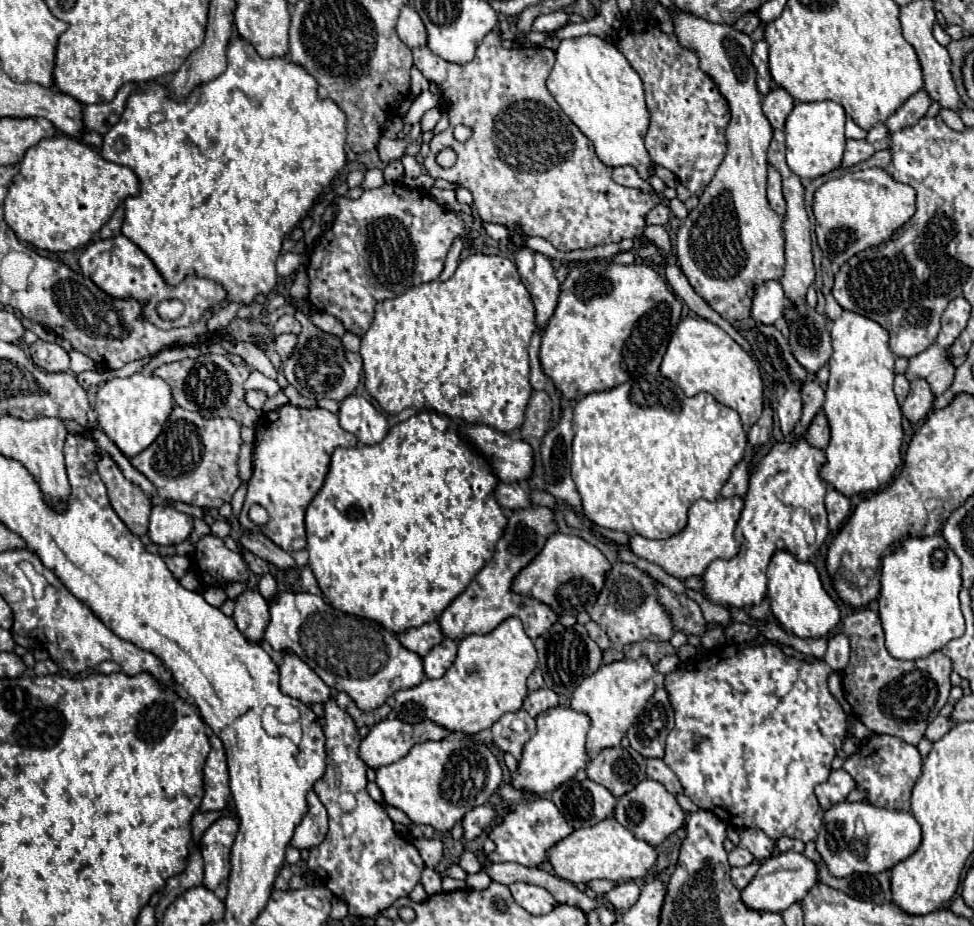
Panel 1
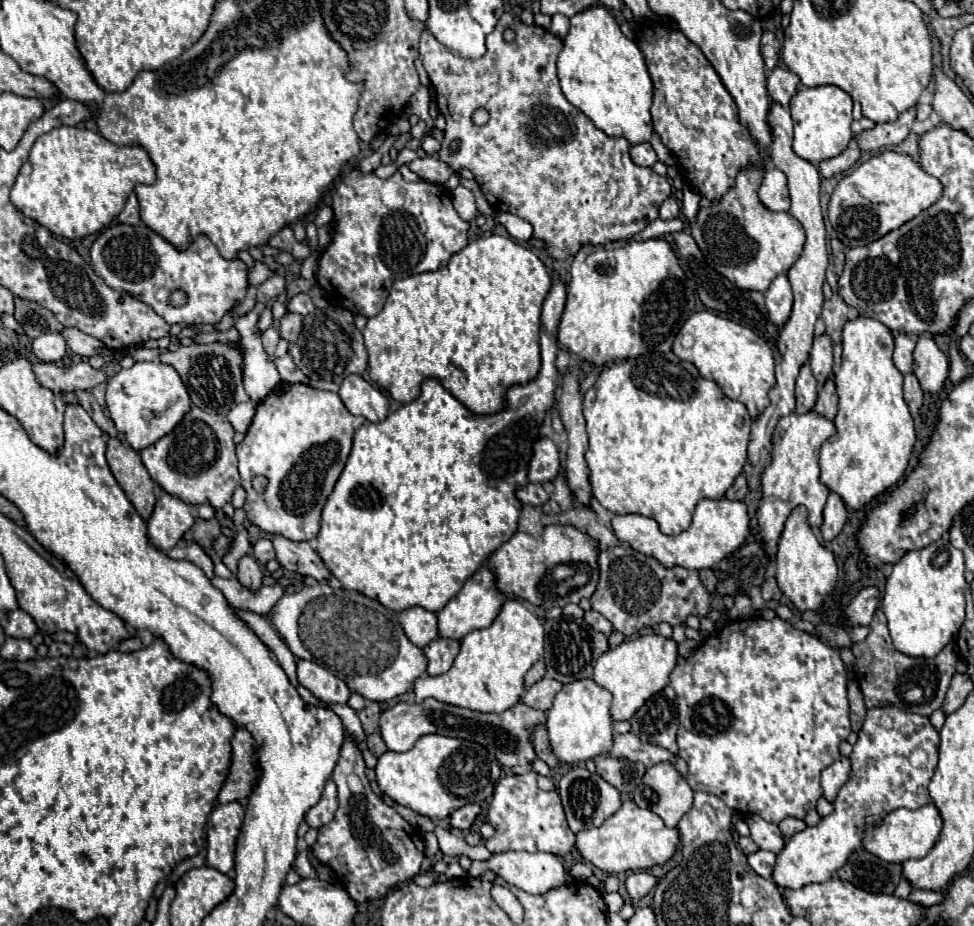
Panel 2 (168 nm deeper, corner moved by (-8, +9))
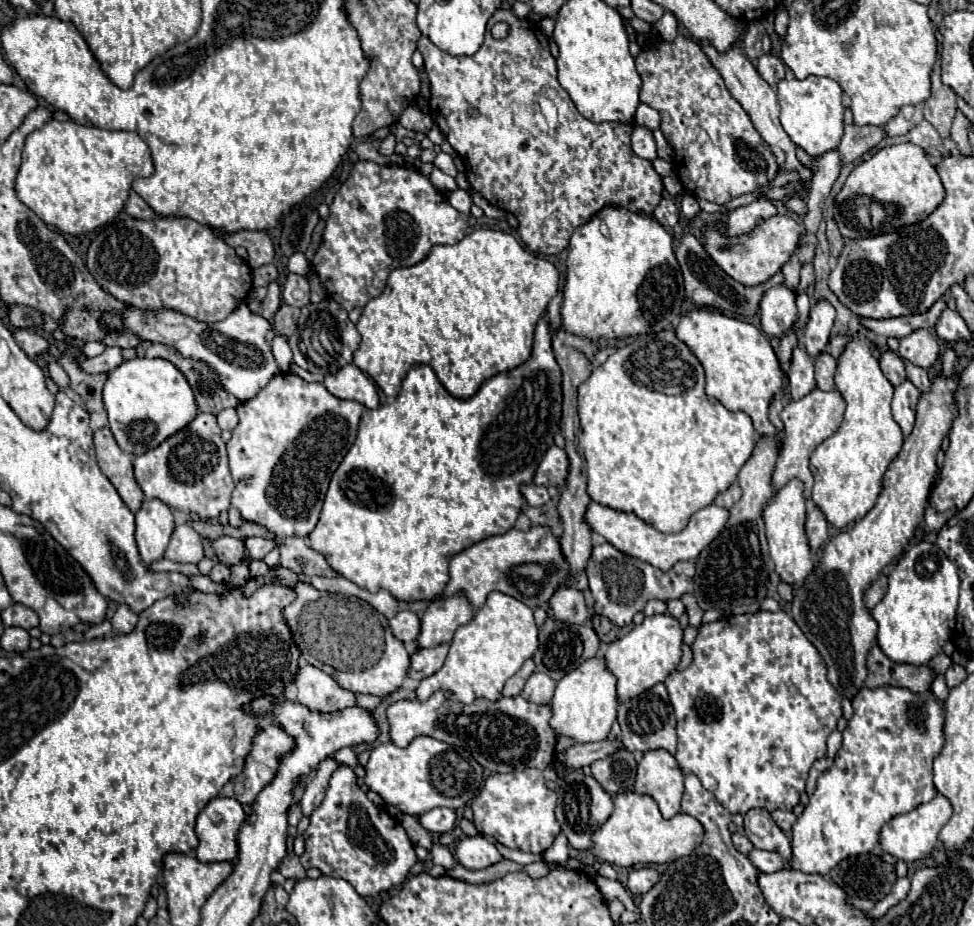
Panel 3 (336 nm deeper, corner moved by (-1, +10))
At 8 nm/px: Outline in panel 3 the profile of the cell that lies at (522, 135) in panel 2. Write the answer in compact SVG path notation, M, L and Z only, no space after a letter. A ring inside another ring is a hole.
M496 10L488 22L488 28L486 28L486 36L484 36L484 44L480 46L480 50L472 56L450 56L446 52L442 52L438 46L434 46L426 36L422 36L418 40L418 50L422 52L424 56L424 66L426 66L426 74L430 78L430 116L434 118L434 122L438 124L438 128L442 130L444 138L452 144L452 148L460 154L460 158L464 160L464 166L466 166L466 178L472 186L472 190L476 190L478 194L482 194L490 204L494 206L500 206L502 210L514 214L518 218L518 230L520 230L520 238L522 242L532 250L532 252L540 252L540 254L560 254L566 246L568 246L568 240L570 240L570 234L574 232L574 228L578 228L582 222L590 220L598 210L602 210L602 206L610 206L610 204L620 204L620 206L626 206L628 210L634 210L634 212L646 212L646 214L652 214L652 210L658 206L660 198L662 198L662 180L660 180L660 174L654 170L652 162L650 160L644 160L640 156L636 156L632 152L632 146L630 146L630 134L632 134L632 124L626 124L626 122L590 122L586 120L574 106L572 98L568 96L568 92L558 84L558 72L556 72L556 60L552 58L550 54L550 48L548 48L548 36L542 32L540 28L540 22L536 20L520 20L512 14L512 10ZM496 22L506 22L510 26L510 32L506 38L502 40L494 40L490 36L490 28L496 24Z

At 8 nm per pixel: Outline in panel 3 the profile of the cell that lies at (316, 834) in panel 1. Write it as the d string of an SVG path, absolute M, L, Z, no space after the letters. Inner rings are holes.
M326 758L326 760L320 762L320 766L312 774L312 778L306 782L304 794L302 794L302 800L300 800L300 806L302 806L304 816L310 816L322 804L324 794L326 794L326 788L328 788L328 780L330 780L332 772L338 766L340 766L340 762L336 762L334 758Z

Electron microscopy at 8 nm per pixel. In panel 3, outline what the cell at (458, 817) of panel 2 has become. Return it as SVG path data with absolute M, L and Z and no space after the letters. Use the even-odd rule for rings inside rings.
M434 808L434 810L428 810L424 812L418 822L432 834L442 834L442 832L448 832L454 828L456 824L456 812L450 810L450 808Z

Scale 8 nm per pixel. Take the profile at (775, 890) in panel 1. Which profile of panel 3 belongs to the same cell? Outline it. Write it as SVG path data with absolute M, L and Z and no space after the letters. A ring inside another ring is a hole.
M900 686L862 688L852 700L852 708L854 714L842 732L842 746L834 758L834 766L818 778L808 806L792 826L792 860L788 866L794 870L824 876L840 860L872 852L878 848L880 828L888 820L930 802L938 794L932 782L932 762L944 746L944 708L932 690L912 692Z

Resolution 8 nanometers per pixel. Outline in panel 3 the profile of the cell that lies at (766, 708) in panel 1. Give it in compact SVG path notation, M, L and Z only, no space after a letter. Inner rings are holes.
M754 612L754 614L732 614L728 618L720 618L716 622L702 624L698 638L692 646L694 660L684 672L672 672L664 684L670 694L670 702L674 706L674 714L678 720L678 750L676 760L684 772L692 772L700 778L702 786L710 790L716 800L732 814L746 814L750 808L764 808L768 812L774 810L792 810L800 802L800 794L804 792L808 770L814 764L814 760L826 756L826 738L832 730L836 730L836 720L842 716L840 696L830 686L826 678L826 666L822 662L822 656L818 650L808 642L808 638L798 630L796 622L784 612Z

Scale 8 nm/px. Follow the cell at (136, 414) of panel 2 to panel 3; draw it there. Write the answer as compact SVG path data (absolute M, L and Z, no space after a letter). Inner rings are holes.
M132 358L114 368L104 386L104 406L118 446L136 456L160 446L186 428L198 414L194 390L186 376L172 362L162 358Z

